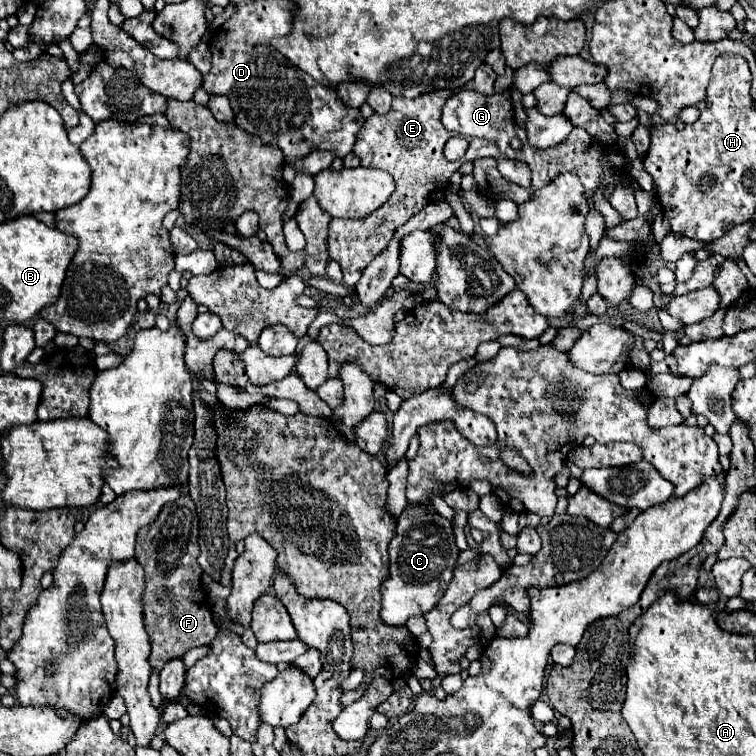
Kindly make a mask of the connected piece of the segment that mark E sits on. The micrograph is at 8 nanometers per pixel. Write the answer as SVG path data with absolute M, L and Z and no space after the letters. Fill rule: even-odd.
M433 91L417 99L395 97L387 115L371 115L357 133L353 153L359 157L361 167L377 167L391 173L397 189L385 205L363 219L331 219L329 255L341 265L345 285L353 287L361 279L363 269L387 247L393 233L429 203L433 191L443 191L449 185L449 177L461 165L461 161L447 161L441 153L447 141L447 129L441 125L441 109L449 97L451 91Z

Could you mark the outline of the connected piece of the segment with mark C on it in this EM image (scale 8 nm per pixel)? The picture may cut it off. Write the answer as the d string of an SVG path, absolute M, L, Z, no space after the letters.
M407 505L397 519L397 535L389 541L389 577L381 583L381 621L403 627L409 617L433 609L453 577L457 555L453 525L441 515L425 515L423 507Z

